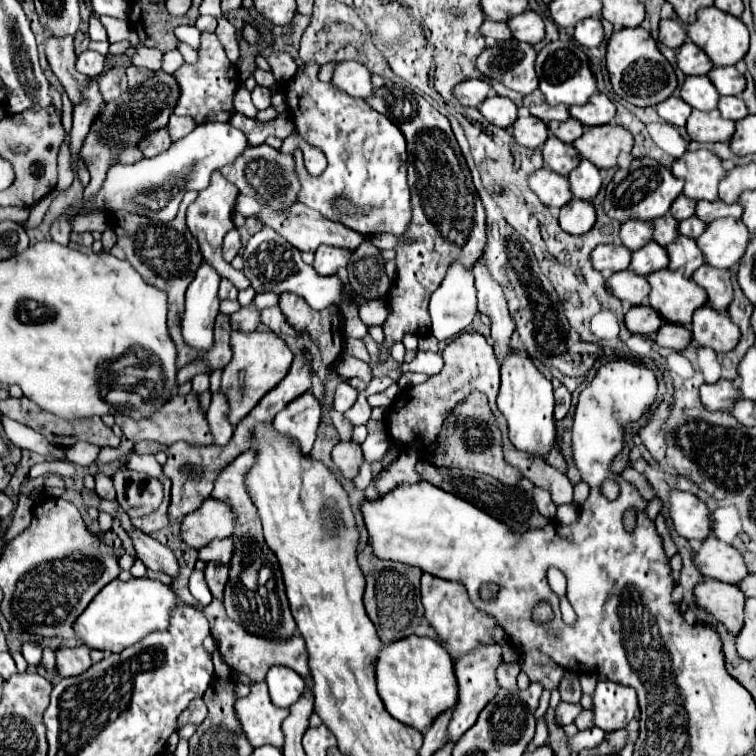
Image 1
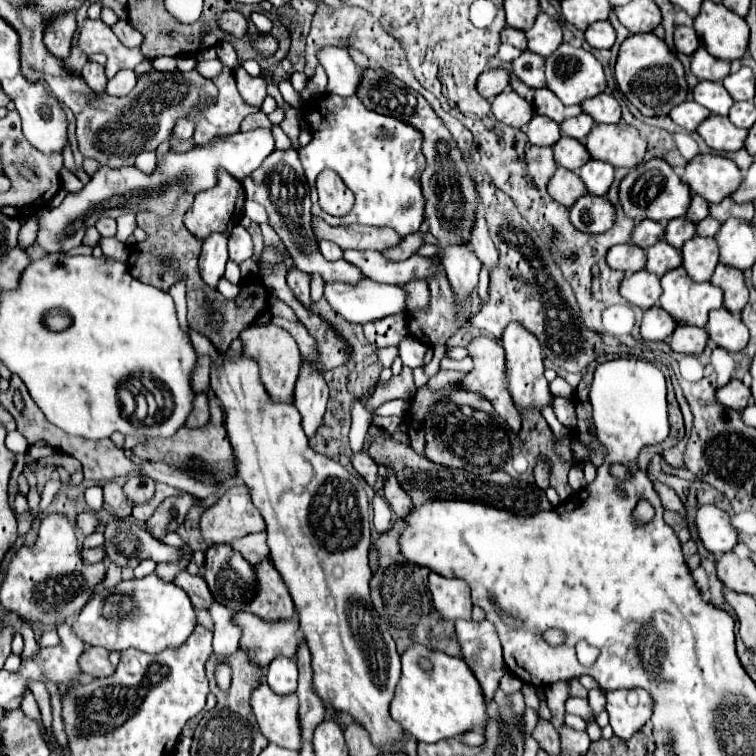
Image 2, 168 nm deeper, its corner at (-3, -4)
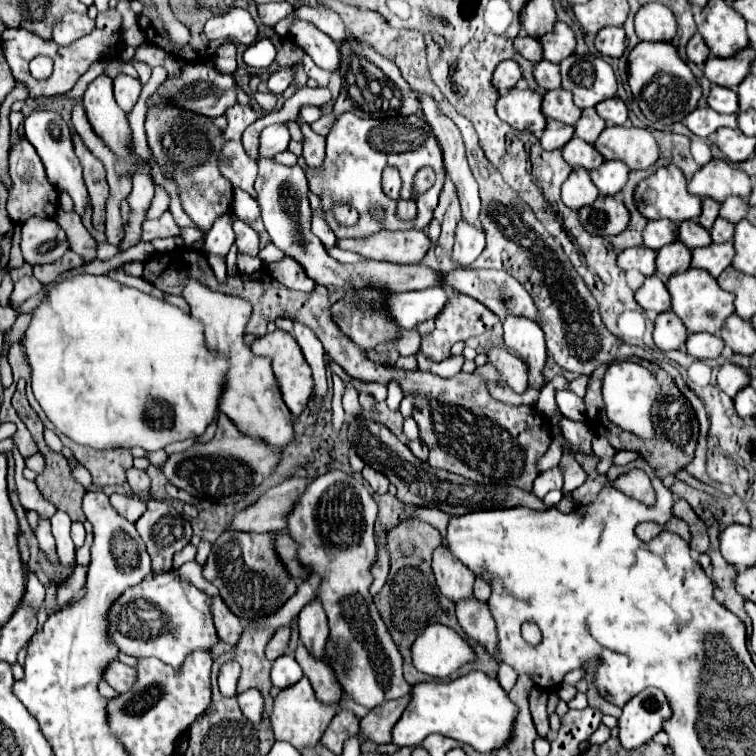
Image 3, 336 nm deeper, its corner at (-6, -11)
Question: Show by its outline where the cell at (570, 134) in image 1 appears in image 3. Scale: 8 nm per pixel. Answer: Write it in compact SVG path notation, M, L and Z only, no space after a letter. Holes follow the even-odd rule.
M588 108L588 110L582 110L582 118L576 122L576 136L588 144L594 144L604 128L606 128L606 122L598 116L594 108Z

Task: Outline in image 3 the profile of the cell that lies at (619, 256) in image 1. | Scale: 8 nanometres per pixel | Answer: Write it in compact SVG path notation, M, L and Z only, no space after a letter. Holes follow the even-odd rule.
M638 246L638 248L628 248L624 252L620 252L618 256L618 266L622 270L638 270L642 272L644 276L652 276L654 270L656 270L656 252L650 250L650 248L644 248L644 246Z

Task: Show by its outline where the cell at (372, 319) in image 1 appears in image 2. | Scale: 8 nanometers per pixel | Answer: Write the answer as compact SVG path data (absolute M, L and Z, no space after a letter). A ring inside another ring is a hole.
M389 315L377 321L369 321L363 325L365 337L375 345L375 347L389 347L389 345L399 345L403 337L407 337L407 321L405 315Z

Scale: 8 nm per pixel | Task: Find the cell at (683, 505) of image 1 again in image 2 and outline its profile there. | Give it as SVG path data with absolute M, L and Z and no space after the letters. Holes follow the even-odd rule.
M701 505L697 509L695 529L705 549L711 553L727 553L737 543L737 533L729 523L729 515L715 505Z

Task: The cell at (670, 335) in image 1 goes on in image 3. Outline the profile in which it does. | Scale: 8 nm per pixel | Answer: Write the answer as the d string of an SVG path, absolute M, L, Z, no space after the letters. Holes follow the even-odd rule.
M690 334L684 344L684 350L698 360L718 358L724 350L724 340L714 334Z

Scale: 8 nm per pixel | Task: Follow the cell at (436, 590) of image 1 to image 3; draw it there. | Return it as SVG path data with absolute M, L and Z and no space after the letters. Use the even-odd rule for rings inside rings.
M438 546L432 556L432 570L436 576L436 584L444 596L458 602L462 598L472 596L474 574L470 568L460 564L444 546Z

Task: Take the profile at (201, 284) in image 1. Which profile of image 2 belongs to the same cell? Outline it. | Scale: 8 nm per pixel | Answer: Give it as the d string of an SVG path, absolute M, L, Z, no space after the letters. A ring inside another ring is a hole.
M221 233L209 235L203 243L203 251L199 257L199 269L201 269L201 279L211 289L217 289L217 283L223 277L227 261L229 261L229 255L227 255L225 235L221 235Z

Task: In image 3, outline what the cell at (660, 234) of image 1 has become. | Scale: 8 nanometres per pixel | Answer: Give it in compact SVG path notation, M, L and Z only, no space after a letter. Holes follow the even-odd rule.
M686 220L686 222L682 222L682 224L680 224L678 240L680 240L680 242L684 242L690 250L712 244L710 232L708 232L706 228L702 228L696 220Z

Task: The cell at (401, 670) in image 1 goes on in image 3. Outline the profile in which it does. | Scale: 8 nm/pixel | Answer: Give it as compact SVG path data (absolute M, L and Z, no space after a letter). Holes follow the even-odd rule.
M468 672L451 682L420 682L412 690L412 700L392 730L392 744L418 746L428 734L440 732L472 746L482 754L496 752L508 744L512 724L516 722L516 704L510 702L496 678L484 672Z

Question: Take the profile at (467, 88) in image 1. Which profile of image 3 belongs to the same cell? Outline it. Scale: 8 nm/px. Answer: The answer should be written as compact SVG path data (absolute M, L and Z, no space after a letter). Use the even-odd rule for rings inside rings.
M504 60L496 72L494 72L494 86L498 88L500 94L508 92L510 88L516 86L516 82L522 78L522 72L520 72L520 66L518 62L514 60Z

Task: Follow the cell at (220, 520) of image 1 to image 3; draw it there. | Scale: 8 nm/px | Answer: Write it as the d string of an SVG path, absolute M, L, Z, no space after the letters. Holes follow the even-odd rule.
M288 478L270 488L252 506L238 512L230 524L240 532L278 532L286 528L286 516L298 502L312 478Z

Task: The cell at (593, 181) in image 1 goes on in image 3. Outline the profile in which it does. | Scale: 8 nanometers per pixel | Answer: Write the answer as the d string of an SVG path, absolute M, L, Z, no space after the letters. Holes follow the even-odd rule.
M604 162L600 168L592 170L592 182L596 184L596 188L600 190L600 194L604 196L614 196L618 194L624 184L628 182L628 166L620 164L620 162Z

